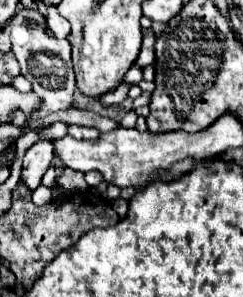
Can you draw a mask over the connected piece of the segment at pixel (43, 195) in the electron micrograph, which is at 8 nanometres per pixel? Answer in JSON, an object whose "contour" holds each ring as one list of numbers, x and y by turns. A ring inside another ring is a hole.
{"contour":[[39,186,39,188,33,192,33,196,31,196,33,204,35,204,35,206,49,204,49,202,51,202,51,194,53,194,53,190,55,190,55,188,45,188,45,186]]}

